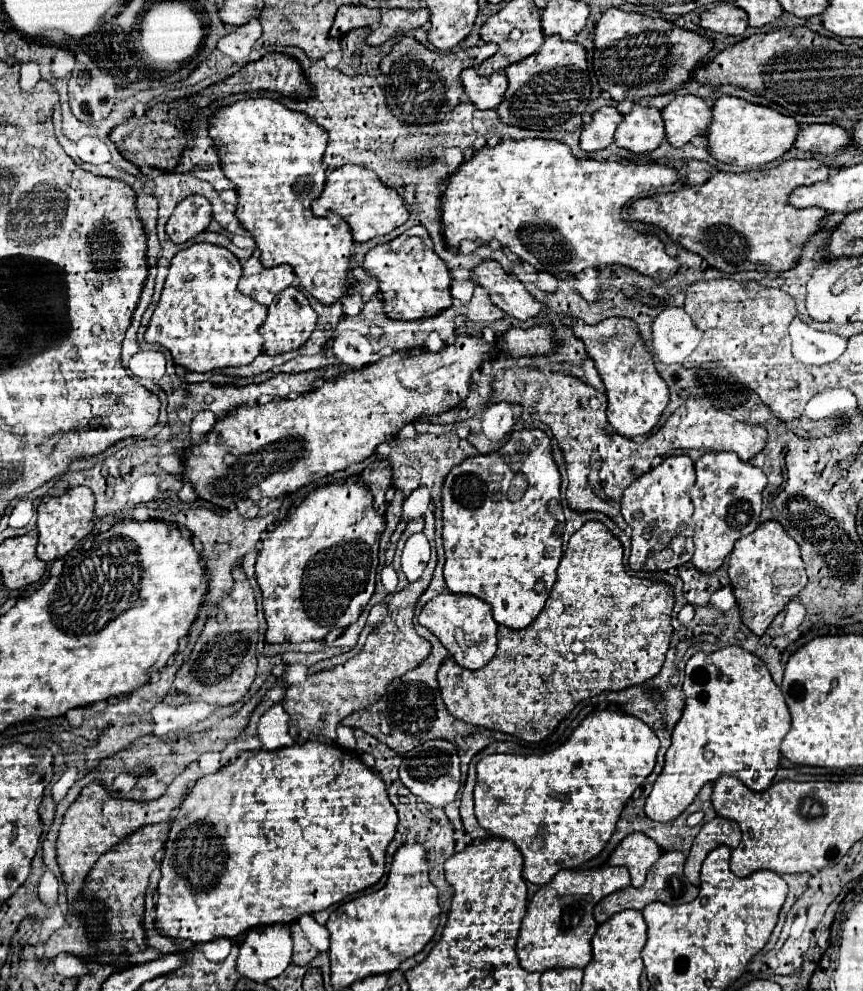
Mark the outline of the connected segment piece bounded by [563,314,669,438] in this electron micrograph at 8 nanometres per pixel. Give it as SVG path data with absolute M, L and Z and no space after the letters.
M571 314L563 316L563 324L573 328L573 334L583 340L587 354L605 384L607 420L613 422L613 428L625 438L651 432L669 402L669 390L653 366L653 356L647 350L637 324L631 318L607 318L595 326L587 326Z

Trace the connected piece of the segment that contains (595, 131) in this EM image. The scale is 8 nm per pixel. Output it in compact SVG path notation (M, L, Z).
M603 106L599 108L593 116L589 124L583 124L581 130L581 150L585 152L593 152L593 150L601 150L607 148L613 142L613 134L617 130L617 126L621 124L621 114L613 108L613 106Z

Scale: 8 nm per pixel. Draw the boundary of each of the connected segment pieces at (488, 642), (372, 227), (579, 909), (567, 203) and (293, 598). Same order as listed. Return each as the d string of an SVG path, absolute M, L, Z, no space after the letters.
M451 592L439 594L423 606L417 620L421 626L431 630L449 650L453 660L467 670L479 670L487 666L497 652L497 622L491 616L491 606L475 596Z
M345 164L333 172L329 172L325 188L321 196L311 206L315 216L327 216L327 210L335 210L339 216L345 218L353 232L353 240L363 244L375 236L387 236L397 226L409 218L409 210L405 208L405 202L401 202L401 196L381 184L377 174L367 170L365 166L353 166Z
M621 866L559 870L553 880L541 886L539 892L529 900L517 938L517 956L521 968L527 972L545 972L551 968L585 968L591 960L591 938L597 928L593 918L595 904L607 894L627 886L631 886L631 876L627 868Z
M501 140L493 148L485 146L475 152L473 158L451 176L441 204L443 236L445 242L455 248L459 248L461 240L481 240L483 244L499 240L503 248L509 248L537 272L549 272L553 276L561 272L575 276L585 268L603 270L605 266L621 264L643 276L651 276L657 282L665 282L679 270L677 258L667 256L663 242L655 234L631 228L621 218L621 210L641 192L675 184L679 178L679 172L665 164L619 164L611 160L597 162L591 158L581 160L571 154L567 144L557 140Z
M345 480L313 490L299 506L291 506L287 516L273 526L263 540L255 564L257 584L263 592L263 608L267 620L265 638L269 644L325 640L333 628L353 624L375 590L375 574L379 564L379 536L385 530L383 516L373 508L373 494L365 482Z

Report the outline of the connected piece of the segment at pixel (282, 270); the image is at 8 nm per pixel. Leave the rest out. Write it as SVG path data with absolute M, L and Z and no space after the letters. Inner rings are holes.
M251 256L247 262L243 262L243 276L239 280L239 290L245 296L257 300L259 304L269 306L281 290L293 286L295 282L297 280L291 266L281 264L275 268L265 268L257 256Z

